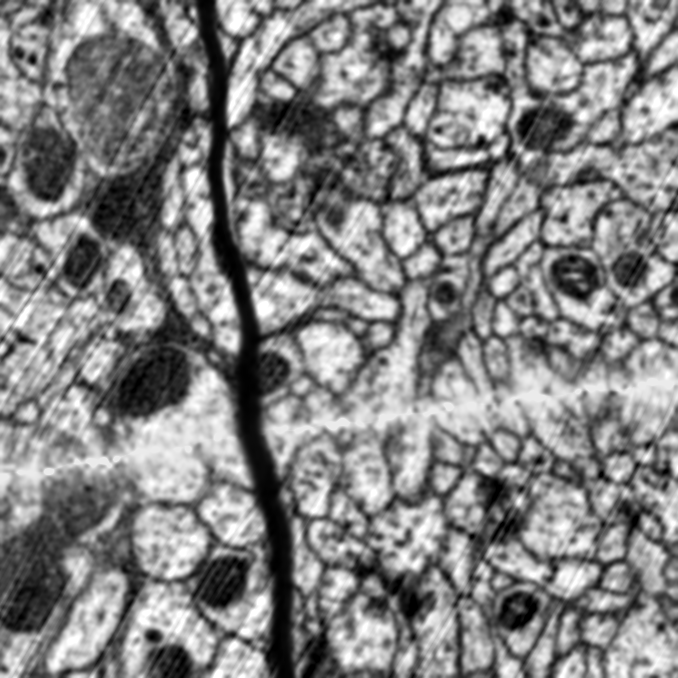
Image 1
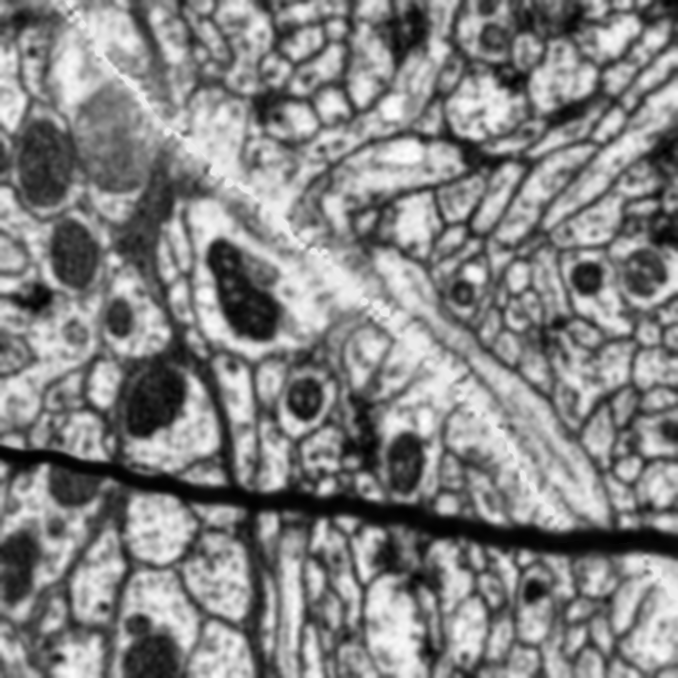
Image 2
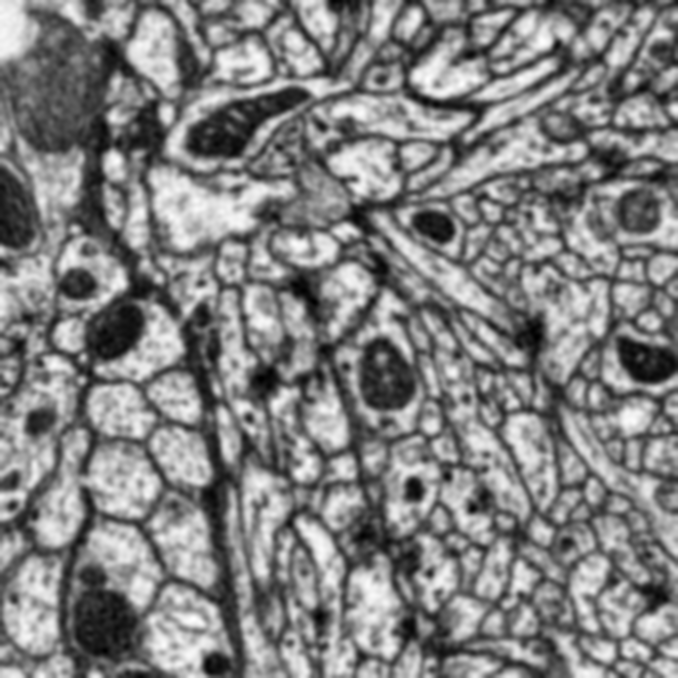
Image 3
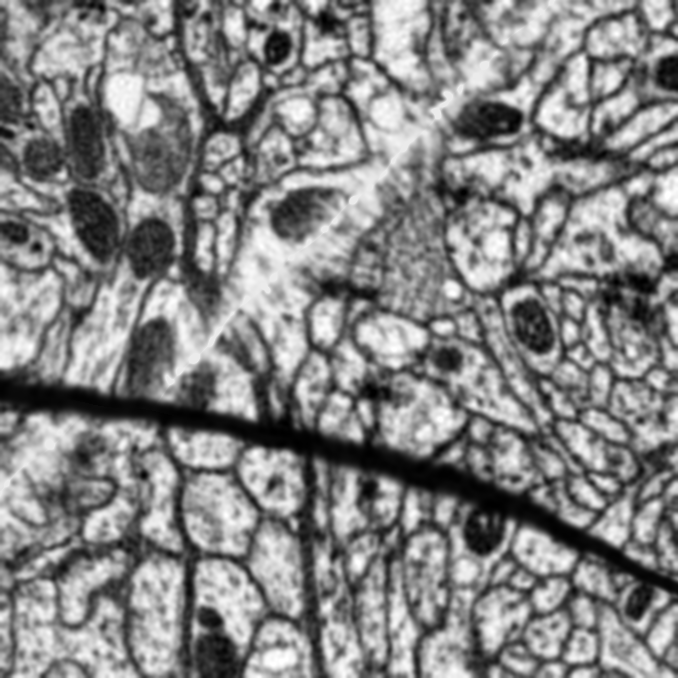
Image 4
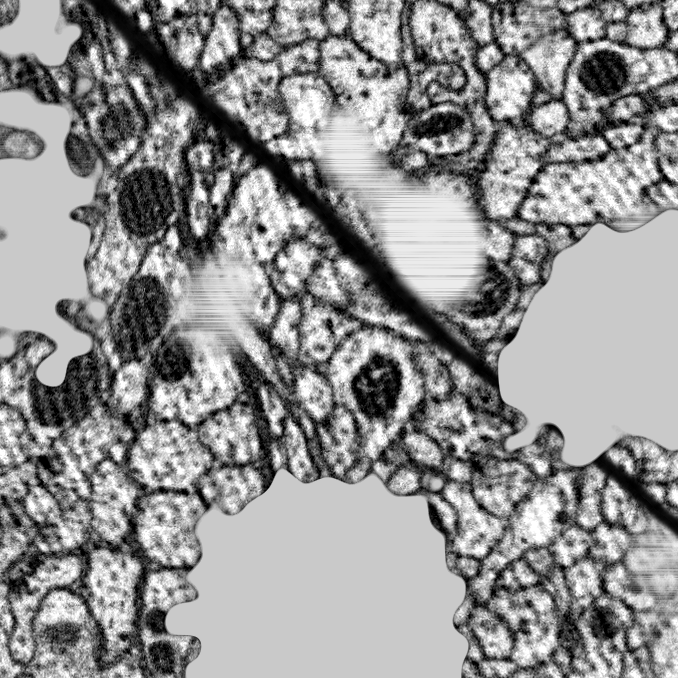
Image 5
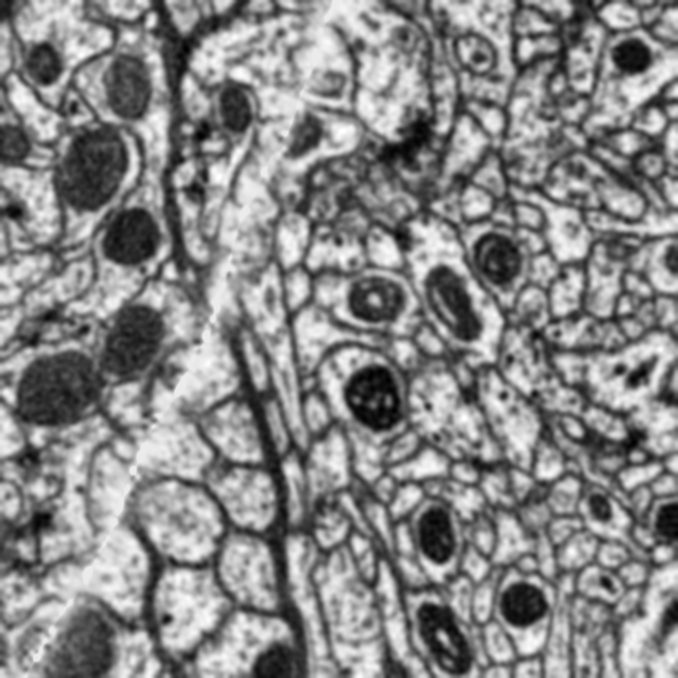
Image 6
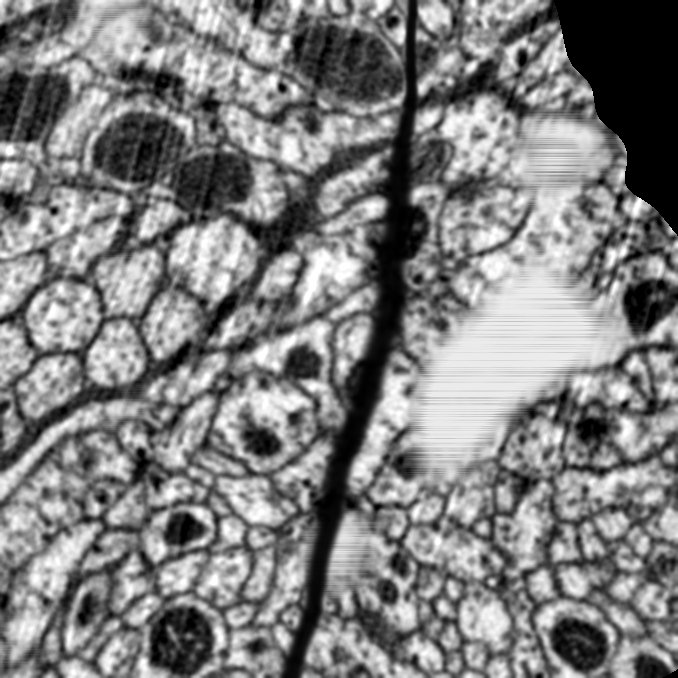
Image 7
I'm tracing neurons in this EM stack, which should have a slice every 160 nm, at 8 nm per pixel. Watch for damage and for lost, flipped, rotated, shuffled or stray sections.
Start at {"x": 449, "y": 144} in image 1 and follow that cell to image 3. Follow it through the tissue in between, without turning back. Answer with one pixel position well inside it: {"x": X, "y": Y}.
{"x": 447, "y": 72}

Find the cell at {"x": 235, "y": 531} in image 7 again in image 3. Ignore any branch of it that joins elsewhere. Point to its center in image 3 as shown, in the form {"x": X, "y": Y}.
{"x": 473, "y": 509}

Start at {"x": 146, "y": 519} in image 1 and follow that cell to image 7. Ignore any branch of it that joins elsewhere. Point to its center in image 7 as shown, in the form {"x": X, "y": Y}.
{"x": 62, "y": 314}

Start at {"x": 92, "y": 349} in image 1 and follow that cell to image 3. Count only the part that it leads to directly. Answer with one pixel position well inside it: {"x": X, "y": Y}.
{"x": 68, "y": 338}

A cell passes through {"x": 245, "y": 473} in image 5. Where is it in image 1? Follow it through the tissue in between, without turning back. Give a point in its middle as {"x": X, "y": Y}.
{"x": 240, "y": 519}

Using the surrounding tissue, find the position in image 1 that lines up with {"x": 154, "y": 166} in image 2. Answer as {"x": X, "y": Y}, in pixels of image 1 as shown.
{"x": 161, "y": 151}

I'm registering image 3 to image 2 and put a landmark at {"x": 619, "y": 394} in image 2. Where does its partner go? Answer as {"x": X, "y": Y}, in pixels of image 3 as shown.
{"x": 598, "y": 331}

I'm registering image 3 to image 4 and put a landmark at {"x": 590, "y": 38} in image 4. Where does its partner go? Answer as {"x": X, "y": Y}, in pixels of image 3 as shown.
{"x": 478, "y": 5}

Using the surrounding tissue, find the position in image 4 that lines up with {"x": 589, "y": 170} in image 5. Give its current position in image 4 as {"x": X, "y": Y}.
{"x": 630, "y": 205}

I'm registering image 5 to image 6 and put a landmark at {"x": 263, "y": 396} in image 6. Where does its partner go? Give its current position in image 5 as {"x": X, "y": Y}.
{"x": 271, "y": 392}

